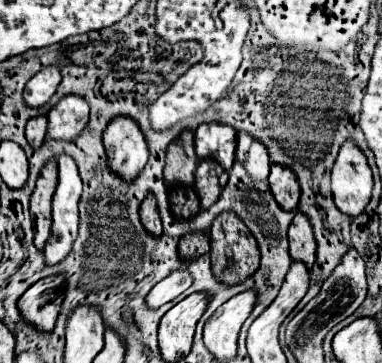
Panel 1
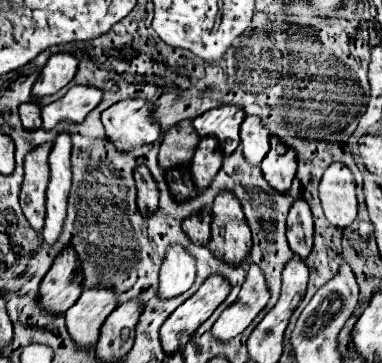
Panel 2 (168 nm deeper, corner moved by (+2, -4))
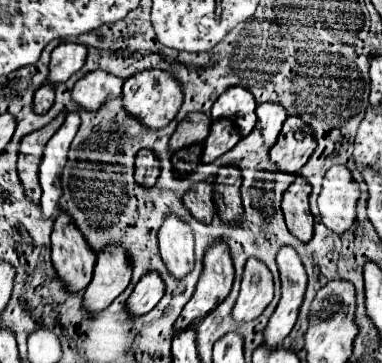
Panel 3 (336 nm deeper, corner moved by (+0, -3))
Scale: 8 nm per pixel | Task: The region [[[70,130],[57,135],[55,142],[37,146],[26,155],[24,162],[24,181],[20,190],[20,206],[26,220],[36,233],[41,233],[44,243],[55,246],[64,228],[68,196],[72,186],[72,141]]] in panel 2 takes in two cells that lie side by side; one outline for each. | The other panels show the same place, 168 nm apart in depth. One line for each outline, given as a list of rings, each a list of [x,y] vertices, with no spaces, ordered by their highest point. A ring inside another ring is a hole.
[[[70,130],[57,135],[49,154],[50,178],[46,190],[46,218],[41,235],[44,243],[55,246],[64,228],[66,209],[68,208],[68,196],[72,186],[72,141]]]
[[[53,143],[37,146],[26,155],[24,181],[20,190],[20,206],[36,233],[41,233],[46,218],[46,190],[50,178],[49,154]]]

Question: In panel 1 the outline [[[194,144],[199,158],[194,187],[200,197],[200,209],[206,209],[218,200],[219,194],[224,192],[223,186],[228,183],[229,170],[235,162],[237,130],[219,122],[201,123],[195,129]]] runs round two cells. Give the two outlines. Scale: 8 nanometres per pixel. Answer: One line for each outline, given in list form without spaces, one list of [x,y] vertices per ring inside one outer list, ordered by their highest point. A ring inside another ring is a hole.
[[[219,122],[201,123],[195,129],[194,144],[199,160],[212,159],[229,171],[235,162],[237,130]]]
[[[212,159],[199,160],[196,168],[194,187],[200,197],[200,209],[212,206],[223,193],[223,186],[228,183],[229,171]]]

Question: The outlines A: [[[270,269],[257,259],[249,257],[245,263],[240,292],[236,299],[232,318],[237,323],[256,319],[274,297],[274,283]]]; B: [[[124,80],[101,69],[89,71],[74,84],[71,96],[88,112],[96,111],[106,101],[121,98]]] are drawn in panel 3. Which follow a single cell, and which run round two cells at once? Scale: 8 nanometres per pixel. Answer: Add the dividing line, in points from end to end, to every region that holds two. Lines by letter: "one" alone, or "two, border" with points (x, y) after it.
A: one
B: one

